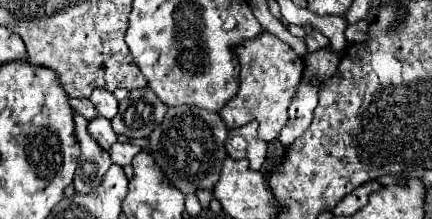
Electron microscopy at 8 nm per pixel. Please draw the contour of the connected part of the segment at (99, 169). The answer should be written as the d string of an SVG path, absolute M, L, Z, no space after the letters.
M74 114L74 124L76 124L76 128L74 128L76 140L82 150L78 156L74 186L76 186L76 192L94 192L112 162L110 162L108 152L104 148L100 148L100 144L88 132L90 120L86 120L80 114Z

